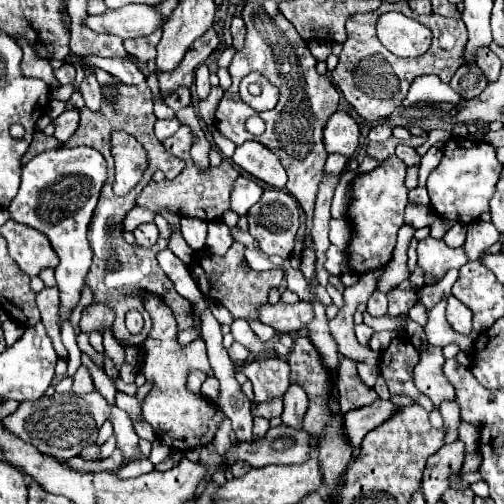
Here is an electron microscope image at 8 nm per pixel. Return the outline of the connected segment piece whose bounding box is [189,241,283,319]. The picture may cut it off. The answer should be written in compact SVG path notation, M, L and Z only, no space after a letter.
M233 243L233 247L227 251L227 255L223 257L215 257L213 253L209 253L209 257L201 259L201 261L193 261L189 271L193 271L193 275L199 279L199 289L205 298L216 301L223 307L229 309L229 313L233 317L241 317L241 319L257 319L255 315L255 305L259 305L259 301L267 299L267 291L271 287L281 287L283 283L283 271L281 269L271 269L271 271L253 271L253 269L245 269L245 245L243 243Z

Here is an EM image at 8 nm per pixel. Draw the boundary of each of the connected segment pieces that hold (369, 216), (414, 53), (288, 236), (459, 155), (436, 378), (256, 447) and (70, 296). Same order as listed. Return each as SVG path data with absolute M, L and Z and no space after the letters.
M391 155L371 173L357 173L351 183L351 201L347 205L345 217L351 223L351 239L347 245L349 269L357 275L377 271L385 267L393 257L393 247L397 231L403 225L403 211L407 205L407 187L405 187L405 163Z
M398 12L382 14L376 32L379 41L399 57L419 57L432 41L432 33L426 26Z
M265 189L263 197L259 199L259 205L249 209L247 221L249 221L249 233L257 239L263 253L289 259L299 229L299 205L289 193L279 189Z
M451 137L445 143L441 163L427 177L427 189L431 205L441 219L459 221L463 225L479 219L481 213L489 211L489 199L495 193L503 165L495 157L495 149L483 141L471 141L467 137Z
M427 343L421 351L421 361L415 367L415 385L433 403L455 399L453 385L447 381L447 377L441 371L443 363L445 363L443 349Z
M279 425L267 431L267 435L253 443L239 443L227 453L229 463L245 459L251 467L267 465L299 465L311 455L311 435L305 429Z
M91 147L51 149L23 167L19 193L9 205L11 219L41 231L61 259L55 267L57 287L61 289L61 319L73 313L73 307L81 299L81 289L85 287L85 275L93 257L87 241L87 227L105 177L107 163L99 151Z

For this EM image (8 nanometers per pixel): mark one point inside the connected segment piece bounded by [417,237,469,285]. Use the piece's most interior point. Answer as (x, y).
(435, 257)

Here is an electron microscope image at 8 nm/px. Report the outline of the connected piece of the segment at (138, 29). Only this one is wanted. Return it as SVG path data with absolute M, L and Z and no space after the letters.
M131 3L117 11L105 11L97 17L87 17L83 21L85 27L97 33L113 33L121 39L135 39L145 37L155 31L155 27L163 25L165 21L155 13L151 5L137 5Z

